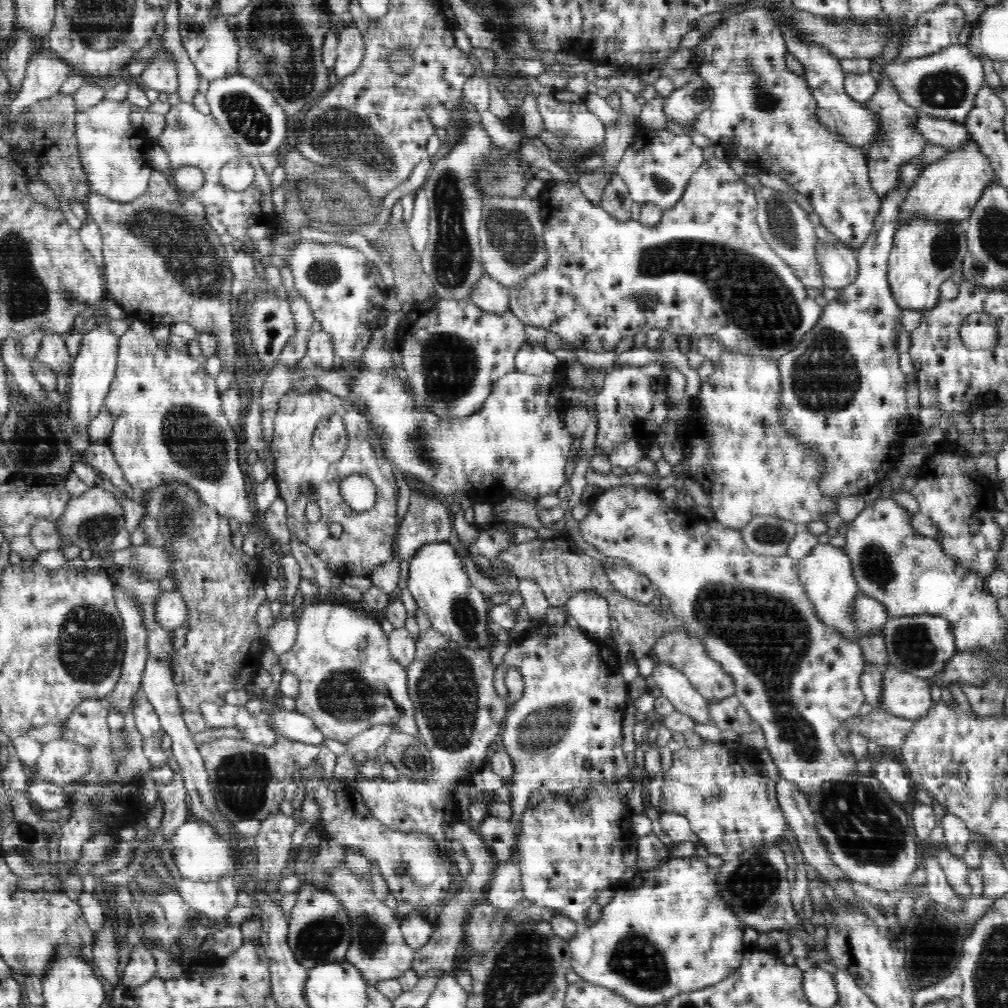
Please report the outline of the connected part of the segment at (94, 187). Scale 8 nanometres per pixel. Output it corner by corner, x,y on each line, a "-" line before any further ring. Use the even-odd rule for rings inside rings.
102,99
98,104
75,114
75,137
79,150
79,161
86,173
90,188
93,192
102,194
116,202
132,202
141,197
148,190
151,172
153,171
147,156
147,145
133,146
129,144
130,138
146,139
146,131
136,128
130,120
130,107
126,101

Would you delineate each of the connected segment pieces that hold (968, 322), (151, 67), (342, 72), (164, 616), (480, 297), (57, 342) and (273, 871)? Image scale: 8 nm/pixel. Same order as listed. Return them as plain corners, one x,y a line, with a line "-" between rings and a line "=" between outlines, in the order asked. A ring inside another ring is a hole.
968,314
960,326
961,344
968,349
992,350
997,345
997,328
989,314
=
158,59
152,61
143,71
138,82
145,88
172,94
178,88
178,69
174,61
=
353,22
336,29
338,36
337,60
333,66
337,81
351,75
364,56
363,35
=
178,590
164,591
154,604
154,613
156,613
156,619
160,626
168,632
182,626
184,622
186,623
188,614
182,593
=
486,272
468,300
486,313
502,315
510,310
509,290
506,287
502,287
502,284
490,279
=
52,333
44,336
37,360
46,364
57,376
68,376
72,369
72,358
64,343
65,334
=
280,812
261,822
255,838
258,848
257,878
283,878
282,870
287,866
287,860
291,856
292,832
296,825
292,816

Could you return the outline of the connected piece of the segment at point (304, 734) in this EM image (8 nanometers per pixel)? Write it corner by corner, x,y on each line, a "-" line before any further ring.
277,707
271,715
270,728
278,736
283,736
293,742
322,745
325,737
316,724
306,714
290,712
282,707

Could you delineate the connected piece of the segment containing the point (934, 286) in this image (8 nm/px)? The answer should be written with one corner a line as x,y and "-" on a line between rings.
914,218
908,225
900,225
888,260
890,291
900,309
926,312
937,306
942,282
963,270
969,250
968,226
967,221
936,223
927,218

